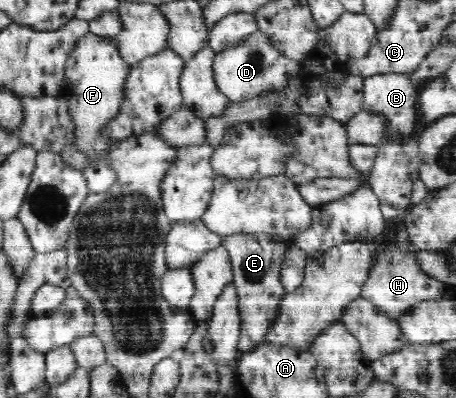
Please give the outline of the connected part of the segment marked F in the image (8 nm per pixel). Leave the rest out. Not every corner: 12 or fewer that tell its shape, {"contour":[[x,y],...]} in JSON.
{"contour":[[89,31],[65,64],[59,96],[87,157],[90,193],[110,190],[115,145],[100,134],[125,100],[132,69]]}

